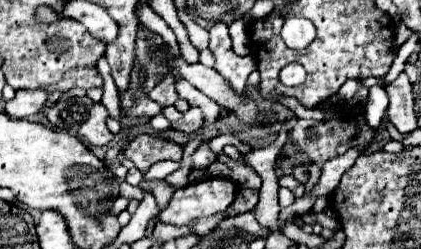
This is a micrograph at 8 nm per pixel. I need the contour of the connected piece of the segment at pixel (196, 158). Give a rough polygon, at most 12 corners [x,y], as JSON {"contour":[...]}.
{"contour":[[201,144],[191,156],[191,168],[207,170],[207,162],[215,162],[207,144]]}

